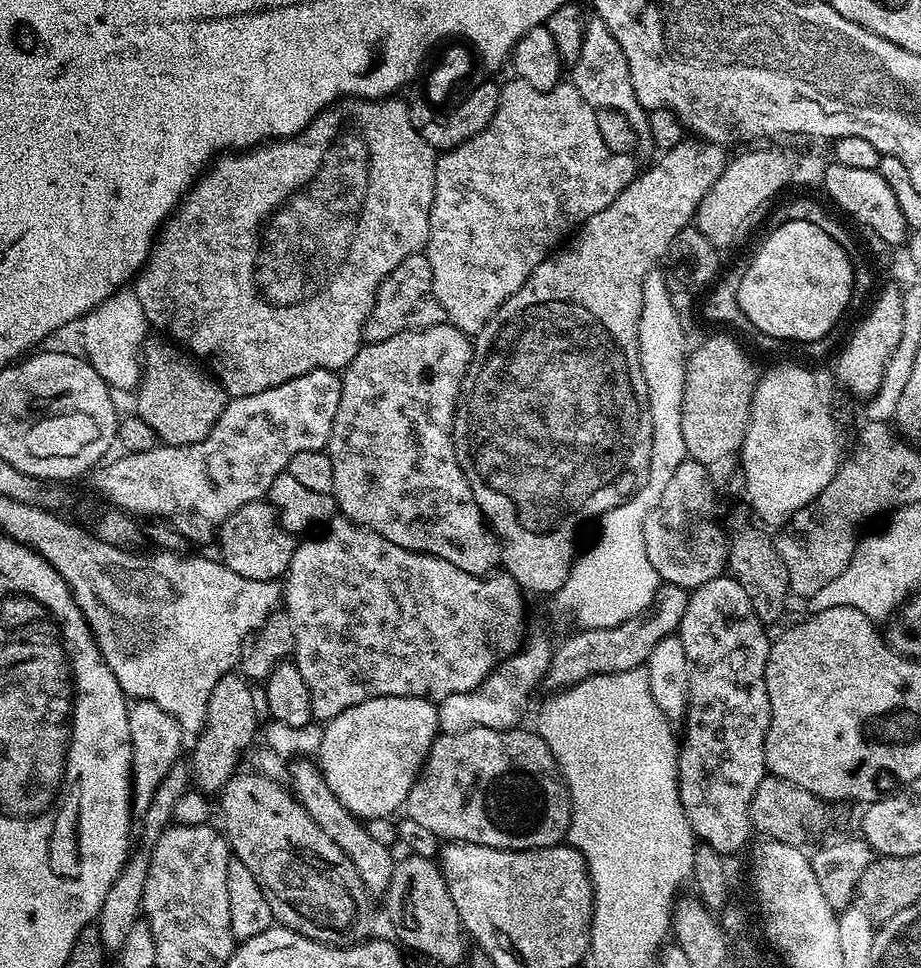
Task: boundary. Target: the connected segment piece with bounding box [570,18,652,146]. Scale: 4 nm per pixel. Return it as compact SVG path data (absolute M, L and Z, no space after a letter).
M592 18L584 25L584 37L582 38L582 54L578 54L578 62L571 65L570 82L590 102L594 109L618 110L626 114L626 120L630 126L634 126L637 145L646 146L652 144L650 138L650 122L648 112L638 102L634 94L634 86L630 82L630 66L626 62L626 54L622 54L622 46L618 46L618 38L606 30L606 22L598 18Z

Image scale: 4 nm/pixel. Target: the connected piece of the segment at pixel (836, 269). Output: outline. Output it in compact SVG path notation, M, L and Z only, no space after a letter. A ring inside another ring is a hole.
M786 221L777 223L775 227L761 242L756 257L747 261L745 274L737 290L742 314L761 336L773 336L781 342L822 339L840 324L840 315L849 311L853 282L851 258L834 238L830 238L825 230L820 230L811 222Z

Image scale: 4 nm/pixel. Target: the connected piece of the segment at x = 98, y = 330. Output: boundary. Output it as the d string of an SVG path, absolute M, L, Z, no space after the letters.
M121 290L106 302L97 304L82 321L84 327L83 355L98 370L109 388L133 391L139 389L142 375L142 349L149 335L150 321L142 310L135 291Z

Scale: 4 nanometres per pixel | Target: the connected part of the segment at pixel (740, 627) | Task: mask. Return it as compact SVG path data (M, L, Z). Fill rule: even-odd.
M725 574L714 578L710 582L706 582L702 586L691 589L688 597L688 605L686 606L686 614L682 614L682 622L678 629L678 635L682 642L682 650L686 650L686 662L688 663L688 669L690 670L690 694L688 695L688 715L686 717L686 725L688 729L685 730L684 736L682 732L682 743L678 748L678 794L680 795L680 801L682 802L682 810L686 810L686 818L690 822L692 832L695 834L697 841L701 844L708 844L714 848L718 853L729 854L728 852L736 852L744 843L748 840L748 835L753 835L754 829L752 827L752 819L748 811L750 810L750 802L754 798L754 790L758 790L758 782L762 782L762 778L766 775L766 769L764 767L764 743L766 742L766 730L770 726L770 698L766 694L766 662L768 661L768 650L770 647L770 636L764 633L766 630L766 624L759 620L758 615L755 614L753 606L750 604L750 598L746 596L746 591L742 590L742 586L738 584L731 575Z

